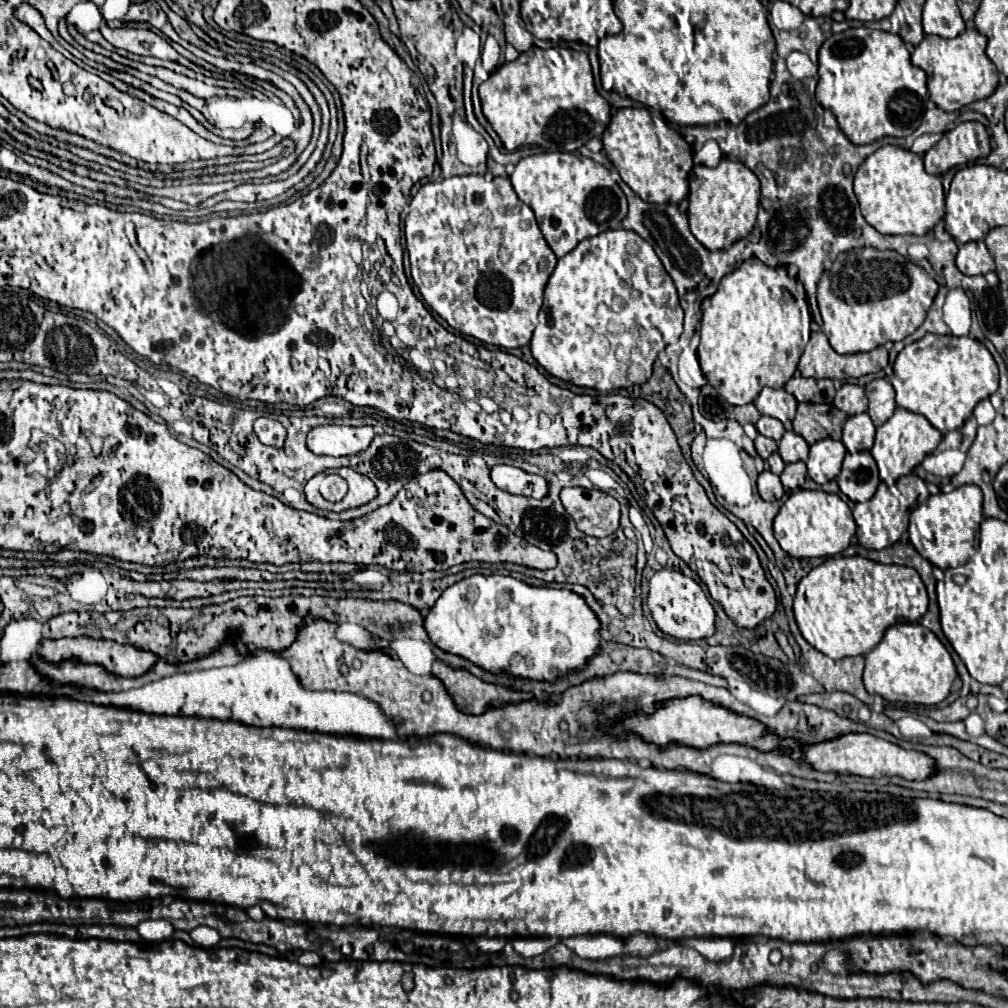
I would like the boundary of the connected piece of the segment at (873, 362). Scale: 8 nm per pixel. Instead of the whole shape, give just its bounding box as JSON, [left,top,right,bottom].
[799,332,889,380]

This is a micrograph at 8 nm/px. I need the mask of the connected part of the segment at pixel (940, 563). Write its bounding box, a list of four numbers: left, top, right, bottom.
[909,486,983,570]

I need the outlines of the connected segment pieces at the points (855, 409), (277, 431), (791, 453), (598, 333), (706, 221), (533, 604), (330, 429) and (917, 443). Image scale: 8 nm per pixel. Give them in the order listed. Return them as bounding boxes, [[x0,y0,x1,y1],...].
[[833,384,867,416],[255,418,287,448],[779,430,809,464],[531,230,683,392],[689,158,759,250],[425,574,601,680],[307,426,375,456],[871,408,943,486]]

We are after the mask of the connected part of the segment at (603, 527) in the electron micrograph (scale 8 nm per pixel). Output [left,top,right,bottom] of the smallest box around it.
[561,488,619,538]

